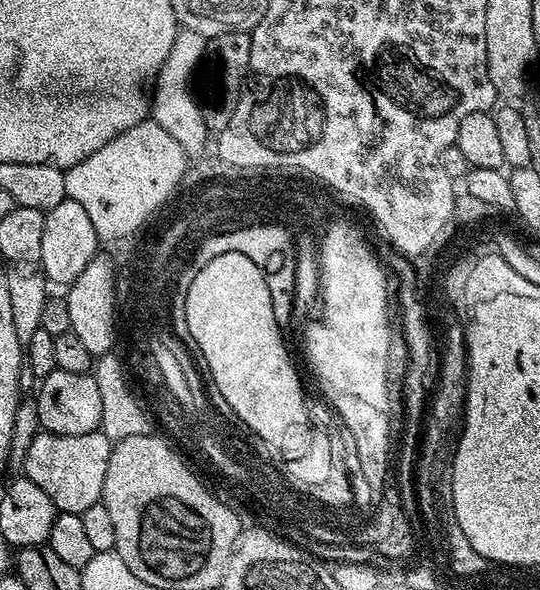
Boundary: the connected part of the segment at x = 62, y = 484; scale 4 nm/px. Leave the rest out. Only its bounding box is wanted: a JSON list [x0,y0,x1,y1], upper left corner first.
[24,431,112,515]

